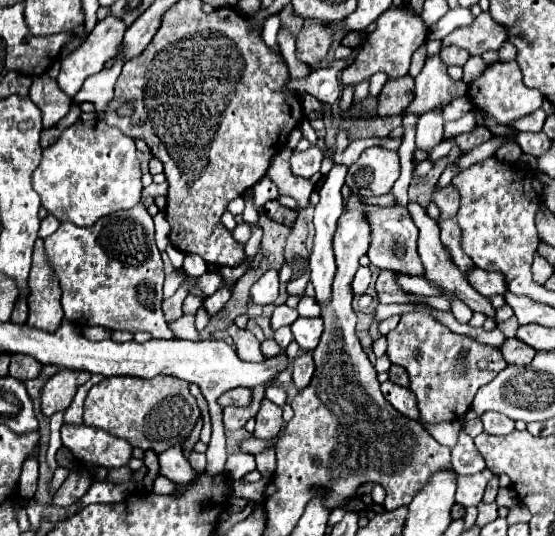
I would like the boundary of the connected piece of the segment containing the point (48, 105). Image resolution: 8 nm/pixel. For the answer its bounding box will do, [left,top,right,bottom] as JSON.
[30,74,72,128]

